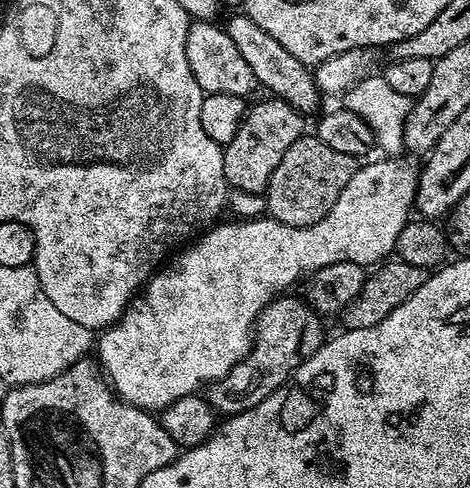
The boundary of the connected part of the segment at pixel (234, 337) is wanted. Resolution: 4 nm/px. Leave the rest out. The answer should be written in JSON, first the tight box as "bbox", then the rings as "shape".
{"bbox":[97,159,419,411],"shape":[[[403,159],[383,160],[387,161],[360,164],[349,183],[345,183],[345,191],[337,195],[337,203],[333,203],[329,215],[317,223],[298,229],[270,215],[240,221],[231,219],[228,225],[219,223],[206,230],[187,247],[192,249],[184,248],[179,251],[184,253],[177,254],[175,258],[172,256],[143,286],[122,317],[98,334],[97,361],[117,396],[139,409],[162,411],[177,399],[198,394],[247,357],[253,348],[259,313],[275,298],[284,296],[290,285],[297,284],[299,280],[300,284],[321,267],[329,267],[329,263],[348,261],[375,267],[388,260],[395,252],[401,227],[412,220],[419,169],[411,161],[399,161]]]}

